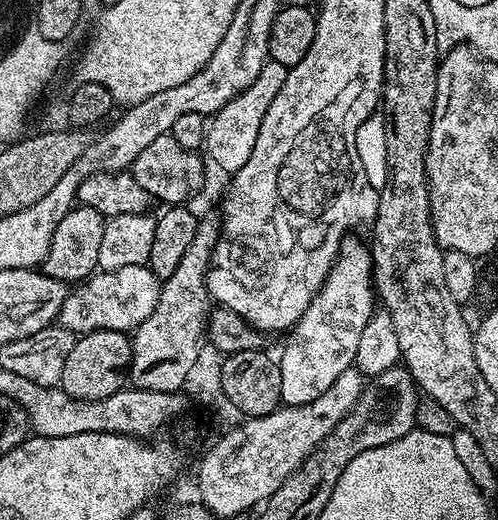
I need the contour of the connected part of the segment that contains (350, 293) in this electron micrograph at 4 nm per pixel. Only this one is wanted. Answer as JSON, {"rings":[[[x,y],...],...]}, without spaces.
{"rings":[[[348,236],[339,245],[339,255],[331,265],[331,271],[325,276],[319,291],[313,296],[309,308],[286,335],[287,343],[283,346],[283,355],[277,361],[281,372],[281,396],[288,406],[300,406],[317,400],[329,388],[333,388],[333,380],[341,376],[341,372],[352,369],[357,348],[361,344],[361,336],[365,332],[365,324],[369,324],[372,314],[377,309],[375,283],[372,281],[372,260],[368,243],[357,236]]]}

